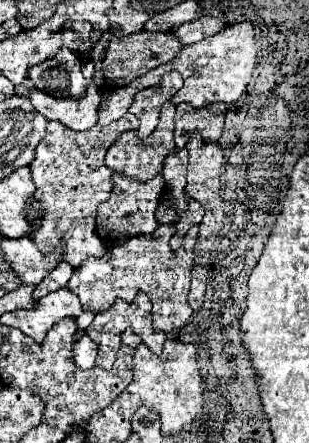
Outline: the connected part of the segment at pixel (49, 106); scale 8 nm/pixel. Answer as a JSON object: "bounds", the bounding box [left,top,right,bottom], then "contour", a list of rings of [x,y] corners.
{"bounds":[29,60,101,129],"contour":[[[88,60],[82,65],[82,73],[85,79],[89,80],[87,91],[83,97],[67,97],[67,99],[55,99],[47,93],[41,91],[31,91],[29,99],[33,107],[45,115],[47,119],[61,121],[63,125],[67,123],[69,129],[91,129],[97,123],[97,107],[101,101],[99,87],[95,85],[93,74],[95,72],[94,63]]]}

